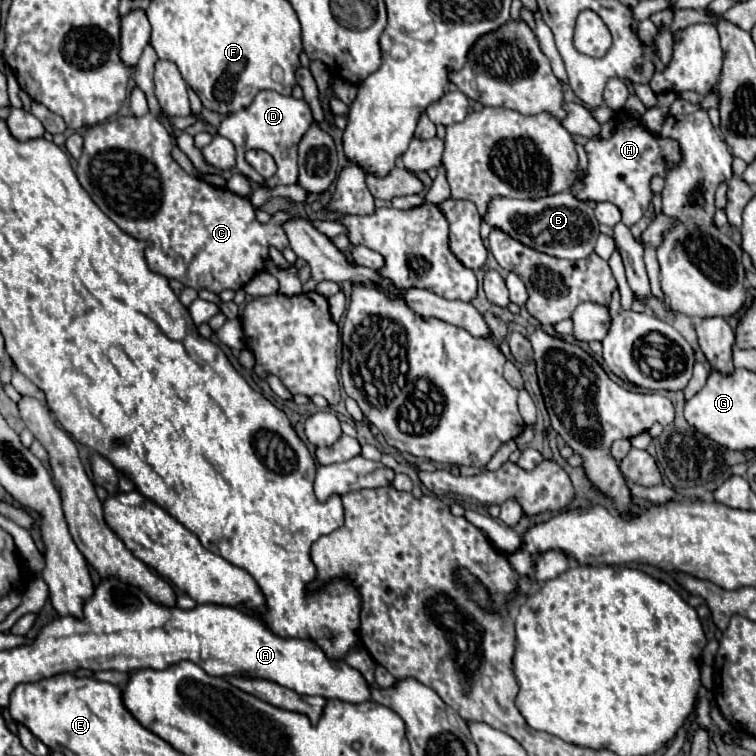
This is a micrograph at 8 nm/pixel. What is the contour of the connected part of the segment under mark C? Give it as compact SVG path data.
M146 46L142 58L136 64L136 74L134 74L138 88L142 88L142 92L148 98L148 108L150 108L148 114L142 118L118 118L88 128L84 136L84 152L76 166L76 176L82 188L98 204L98 208L110 220L114 220L120 226L120 230L124 230L136 240L146 240L144 256L152 272L158 272L166 278L176 278L184 286L190 286L194 290L206 288L216 294L220 294L226 288L238 290L262 270L270 244L276 246L278 250L288 246L282 224L286 220L299 217L277 212L268 223L260 224L256 220L256 212L252 204L246 198L236 196L226 188L216 188L204 180L196 180L178 166L178 162L172 158L172 148L174 148L172 138L164 128L164 124L158 120L158 100L154 96L154 80L152 80L156 60L158 56L154 48Z

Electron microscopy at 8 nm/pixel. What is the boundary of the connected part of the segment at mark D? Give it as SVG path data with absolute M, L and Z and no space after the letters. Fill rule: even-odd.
M264 90L260 92L254 102L234 114L230 114L228 118L222 120L218 132L228 138L234 146L236 146L236 170L240 174L244 174L246 178L250 178L252 182L266 186L266 188L274 188L274 186L288 186L288 184L296 184L298 182L298 164L296 164L296 152L298 152L298 144L304 136L304 132L310 128L310 124L314 122L310 106L304 100L296 100L292 96L282 96L278 92L270 92ZM252 148L260 148L268 154L274 156L276 164L278 164L278 172L264 180L244 158L246 150Z

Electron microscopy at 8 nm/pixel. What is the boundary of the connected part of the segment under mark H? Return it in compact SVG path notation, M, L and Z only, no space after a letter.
M622 110L620 122L610 140L590 140L584 148L588 154L588 174L584 178L584 188L572 192L580 200L616 204L622 212L622 223L626 226L636 224L644 216L652 200L650 178L654 174L664 174L666 166L672 166L680 160L678 144L674 140L648 132L626 110Z

